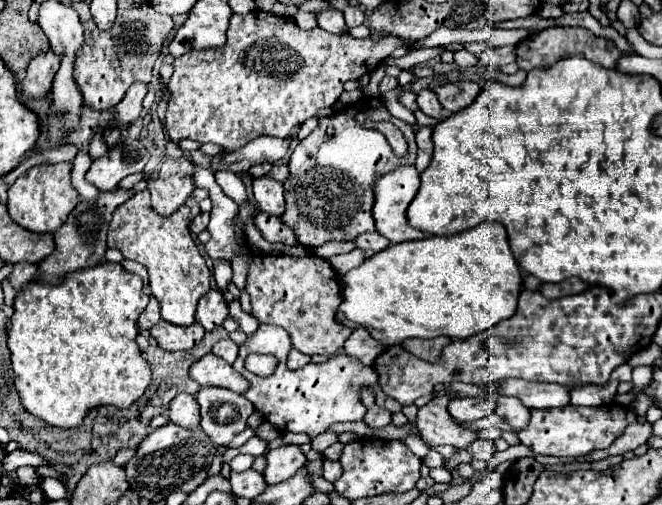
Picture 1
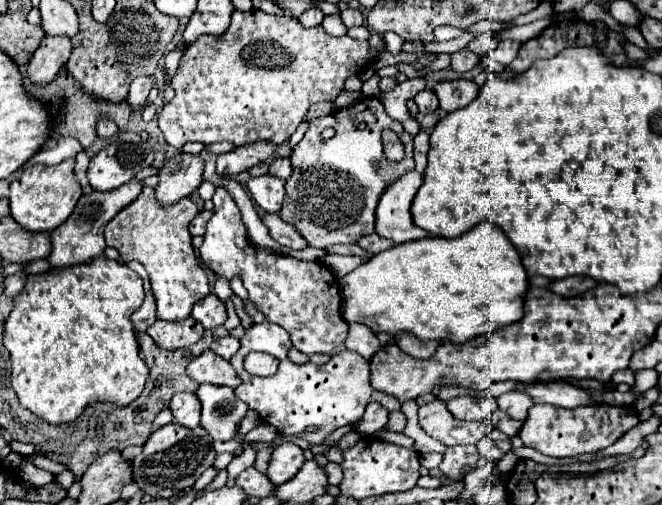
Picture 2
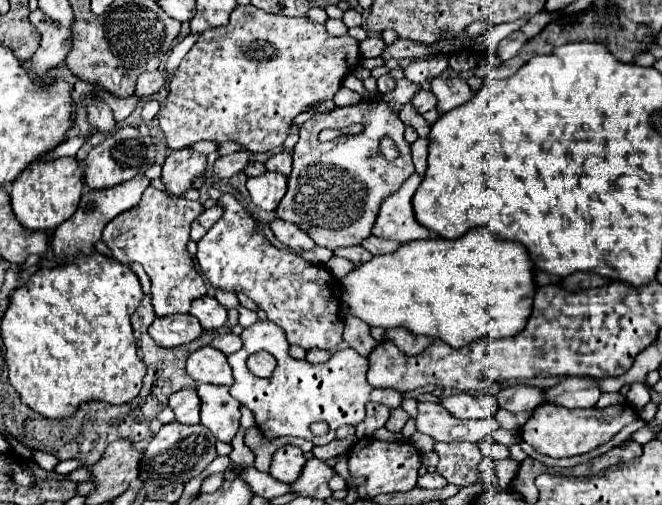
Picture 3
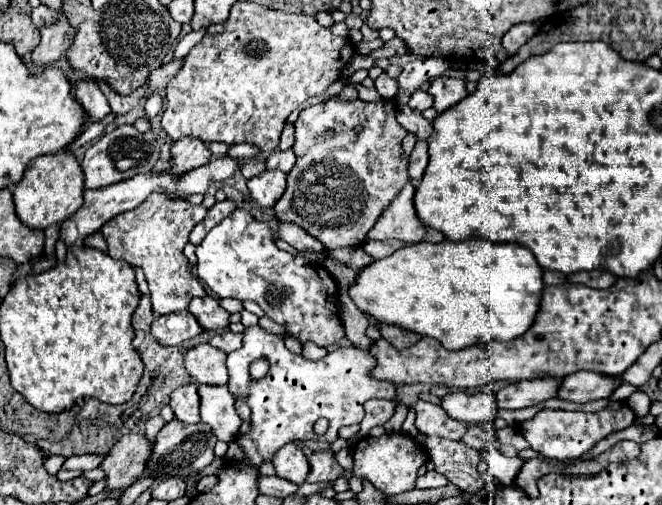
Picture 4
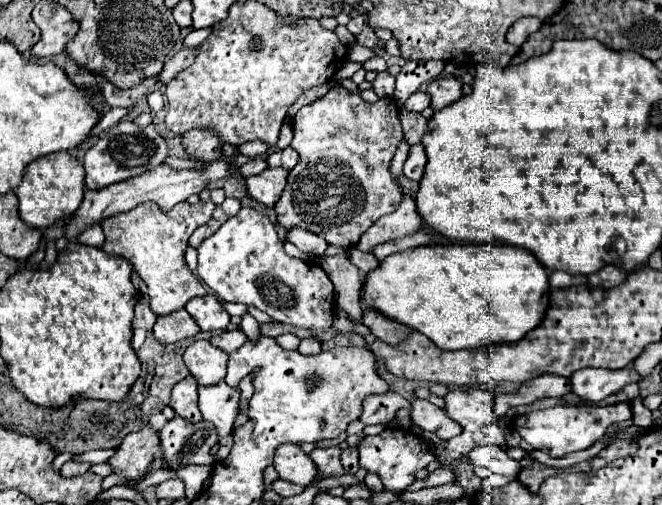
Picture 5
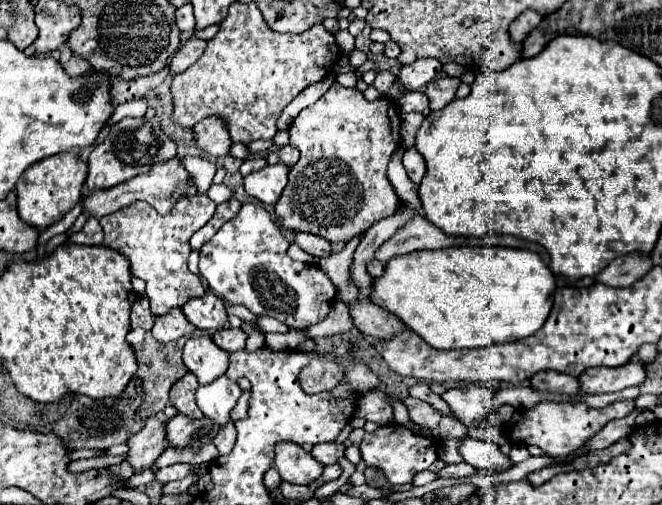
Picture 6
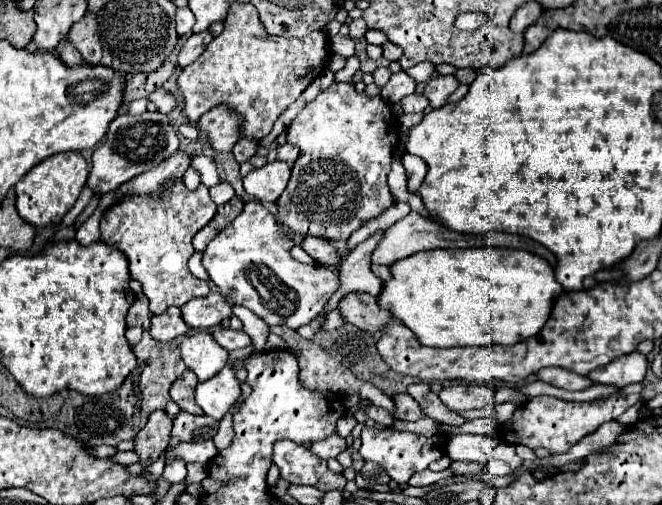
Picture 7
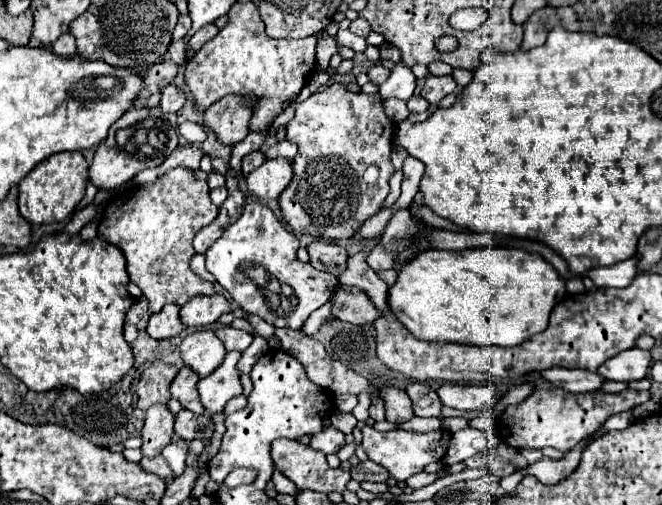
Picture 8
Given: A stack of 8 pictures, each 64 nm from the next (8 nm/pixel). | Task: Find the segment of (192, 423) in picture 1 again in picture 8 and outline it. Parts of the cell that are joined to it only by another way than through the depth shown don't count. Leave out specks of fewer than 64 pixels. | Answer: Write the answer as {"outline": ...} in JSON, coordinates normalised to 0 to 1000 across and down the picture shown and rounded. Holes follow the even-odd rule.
{"outline":[[[278,725],[266,749],[260,752],[257,760],[257,780],[260,788],[272,792],[272,800],[293,816],[293,820],[308,820],[308,804],[302,796],[302,784],[299,784],[299,772],[296,772],[296,760],[299,760],[299,741],[293,733],[287,733],[284,725]]]}

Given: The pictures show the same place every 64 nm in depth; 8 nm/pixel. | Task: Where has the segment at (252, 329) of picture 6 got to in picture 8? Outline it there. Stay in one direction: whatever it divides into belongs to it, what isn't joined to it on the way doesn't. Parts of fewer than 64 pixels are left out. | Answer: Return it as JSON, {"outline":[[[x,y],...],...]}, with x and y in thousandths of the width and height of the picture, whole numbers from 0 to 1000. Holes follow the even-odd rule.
{"outline":[[[341,697],[338,717],[320,741],[302,749],[299,776],[314,820],[335,816],[347,788],[366,780],[363,737],[356,733],[360,713],[363,713],[363,697]]]}

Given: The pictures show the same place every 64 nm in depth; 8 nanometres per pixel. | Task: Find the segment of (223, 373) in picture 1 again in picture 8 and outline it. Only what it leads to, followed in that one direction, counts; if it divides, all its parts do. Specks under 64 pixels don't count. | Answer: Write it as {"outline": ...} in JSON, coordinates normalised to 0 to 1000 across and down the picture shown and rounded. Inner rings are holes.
{"outline":[[[320,653],[287,657],[272,681],[272,705],[302,749],[323,737],[338,709],[341,693]]]}

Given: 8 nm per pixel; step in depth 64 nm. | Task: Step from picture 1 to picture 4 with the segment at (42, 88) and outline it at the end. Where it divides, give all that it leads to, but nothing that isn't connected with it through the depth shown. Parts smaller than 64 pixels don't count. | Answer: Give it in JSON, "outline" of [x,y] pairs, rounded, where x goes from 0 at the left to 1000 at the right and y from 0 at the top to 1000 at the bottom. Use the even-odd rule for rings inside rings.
{"outline":[[[66,8],[48,20],[48,44],[63,67],[60,87],[48,99],[48,123],[57,135],[66,135],[100,107],[115,59],[103,48],[103,36],[94,20],[79,20]]]}

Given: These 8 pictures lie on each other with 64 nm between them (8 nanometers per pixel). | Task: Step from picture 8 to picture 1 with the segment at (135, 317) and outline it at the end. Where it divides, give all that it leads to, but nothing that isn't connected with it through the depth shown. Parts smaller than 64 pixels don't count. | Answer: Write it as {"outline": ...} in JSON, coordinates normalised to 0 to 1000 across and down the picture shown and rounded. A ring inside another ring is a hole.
{"outline":[[[227,586],[224,606],[221,606],[221,610],[215,614],[215,622],[208,626],[208,650],[224,653],[224,650],[230,650],[239,634],[242,634],[242,602]]]}

